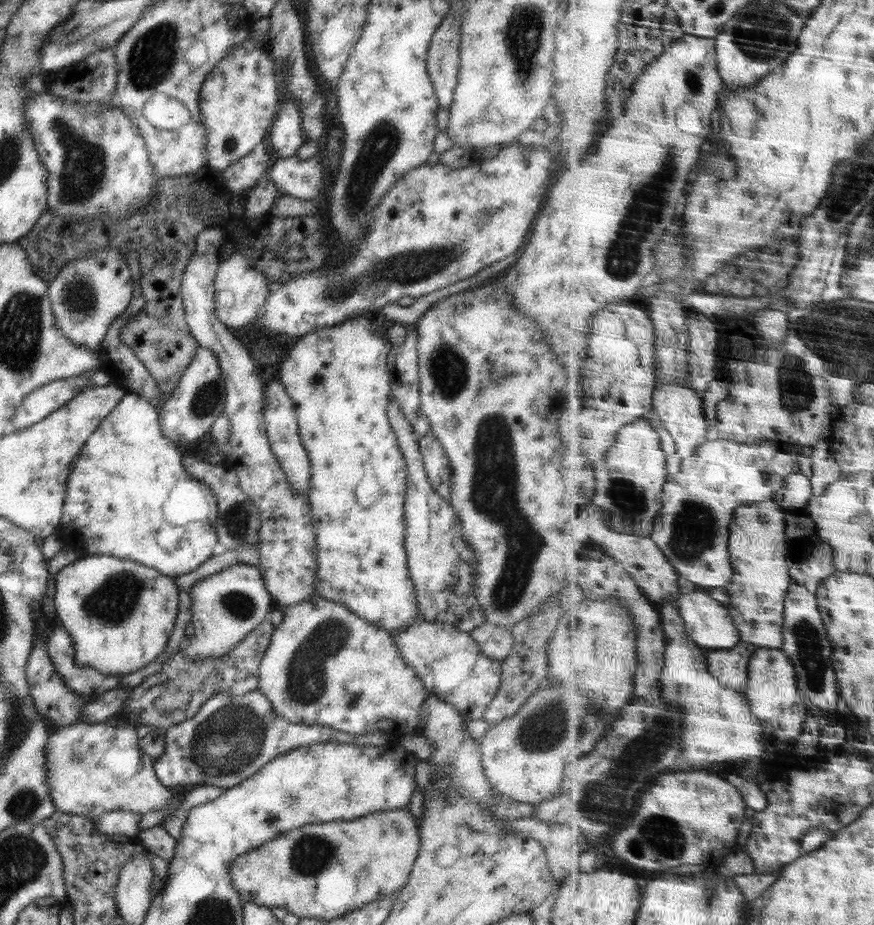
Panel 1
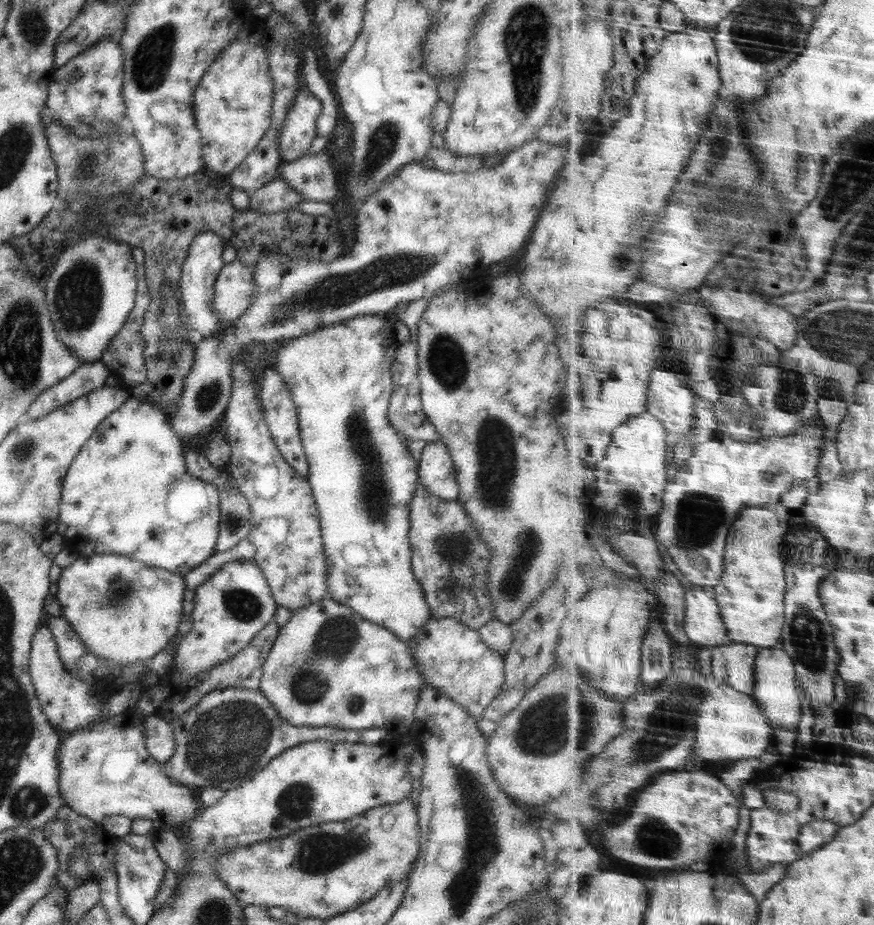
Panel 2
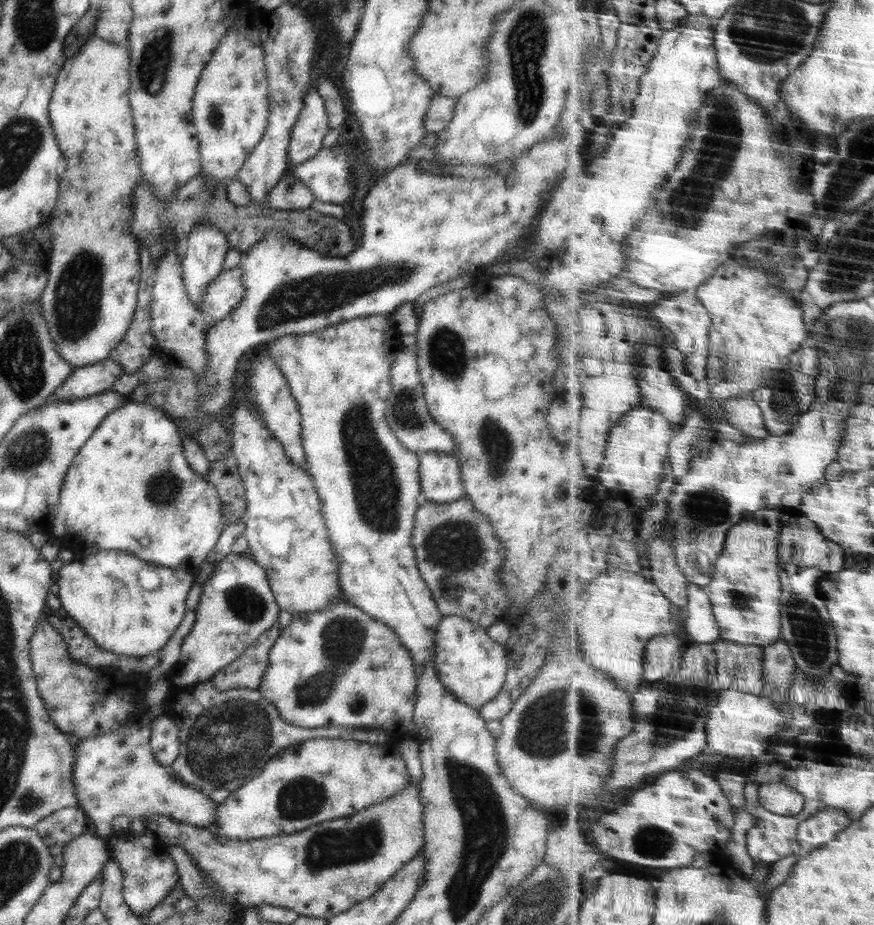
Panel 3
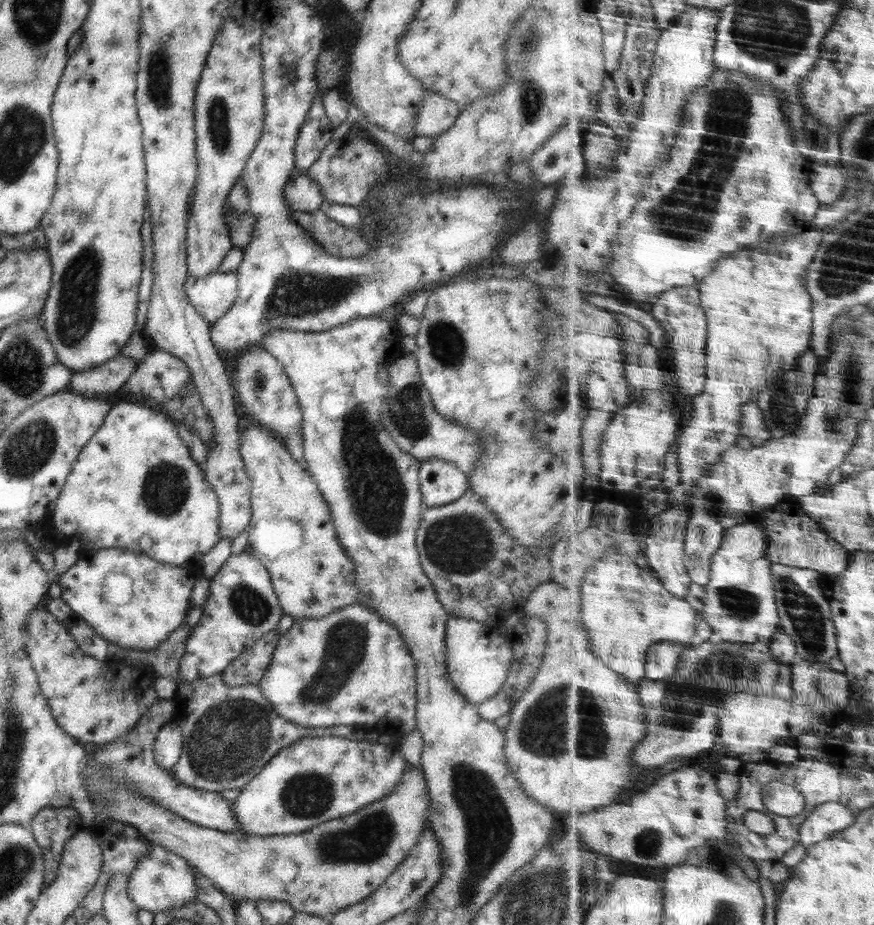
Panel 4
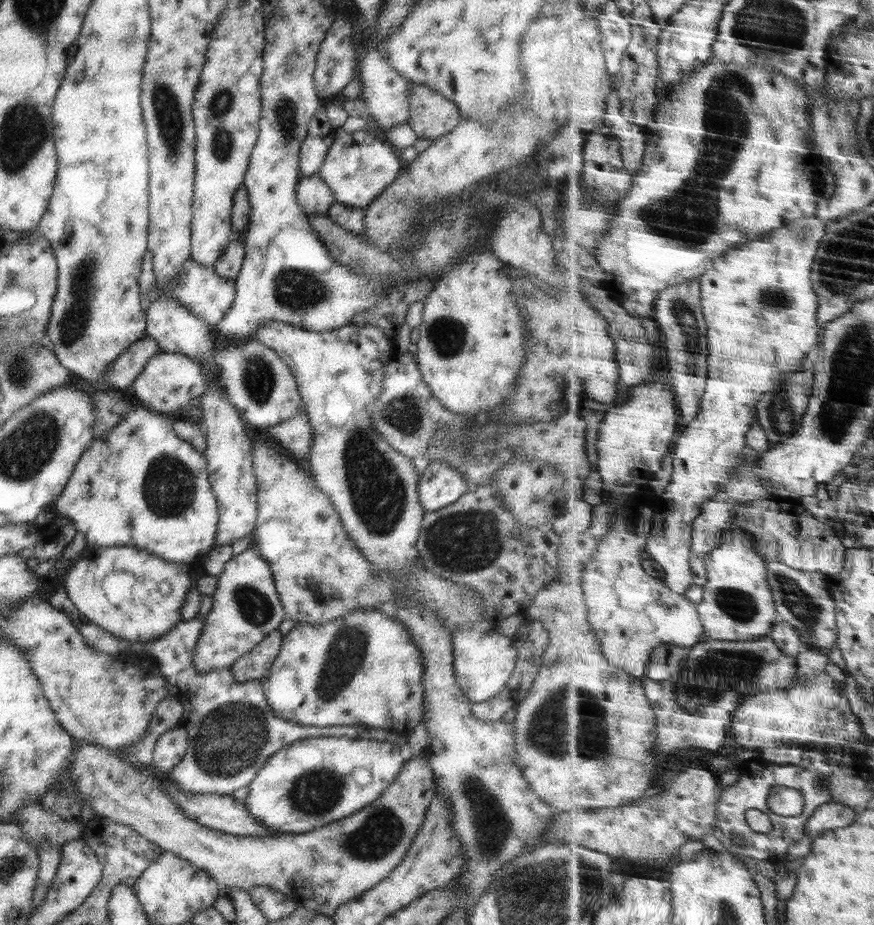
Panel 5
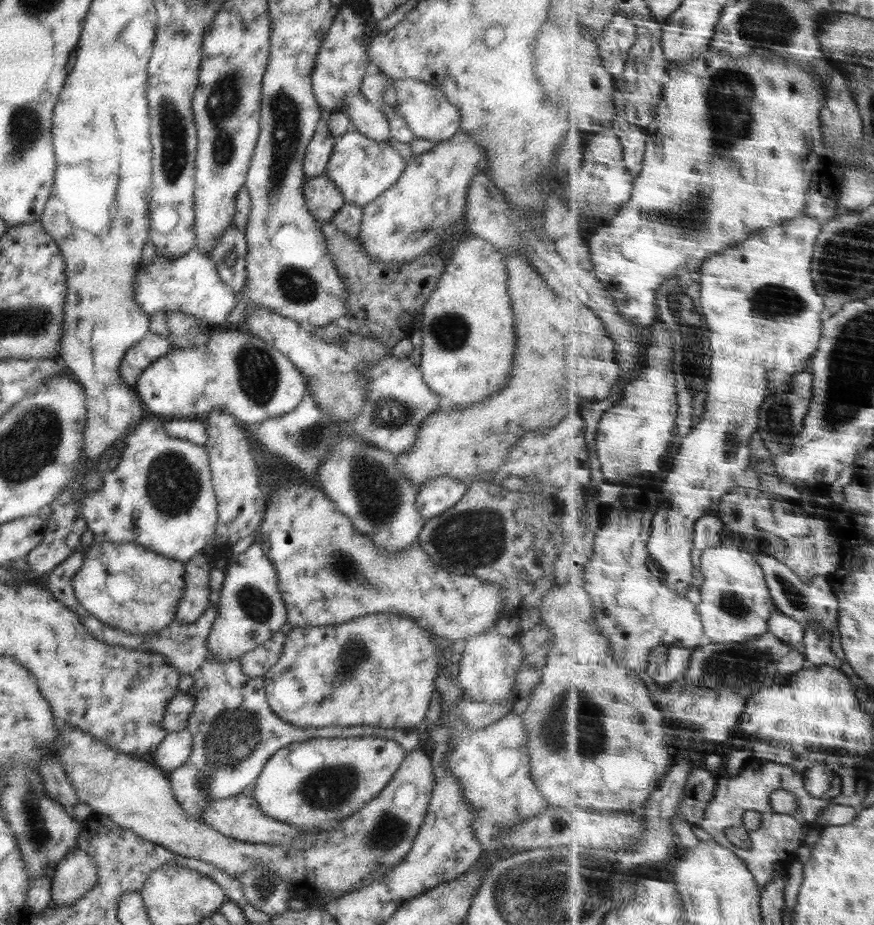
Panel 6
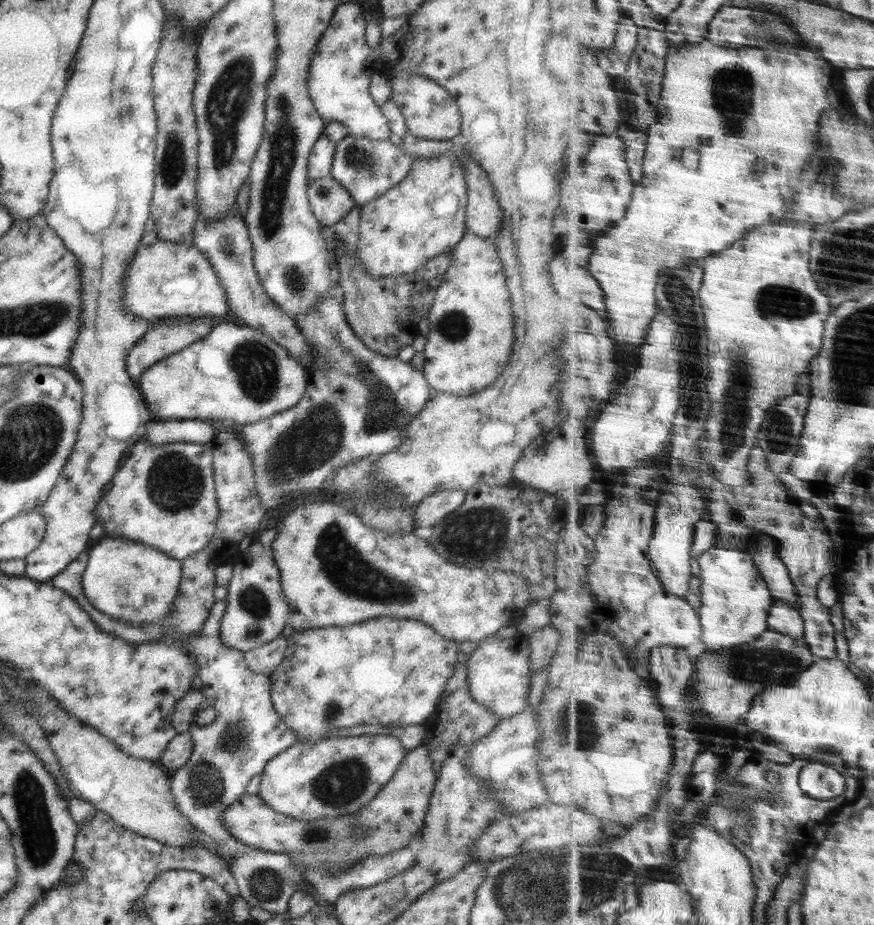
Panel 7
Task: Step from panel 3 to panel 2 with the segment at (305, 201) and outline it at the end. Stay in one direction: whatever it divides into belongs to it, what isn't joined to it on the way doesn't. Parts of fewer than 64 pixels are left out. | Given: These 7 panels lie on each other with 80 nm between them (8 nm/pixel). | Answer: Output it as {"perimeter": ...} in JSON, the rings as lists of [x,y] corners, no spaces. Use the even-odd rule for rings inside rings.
{"perimeter":[[[279,176],[249,192],[249,208],[254,212],[280,212],[295,208],[303,198]]]}

